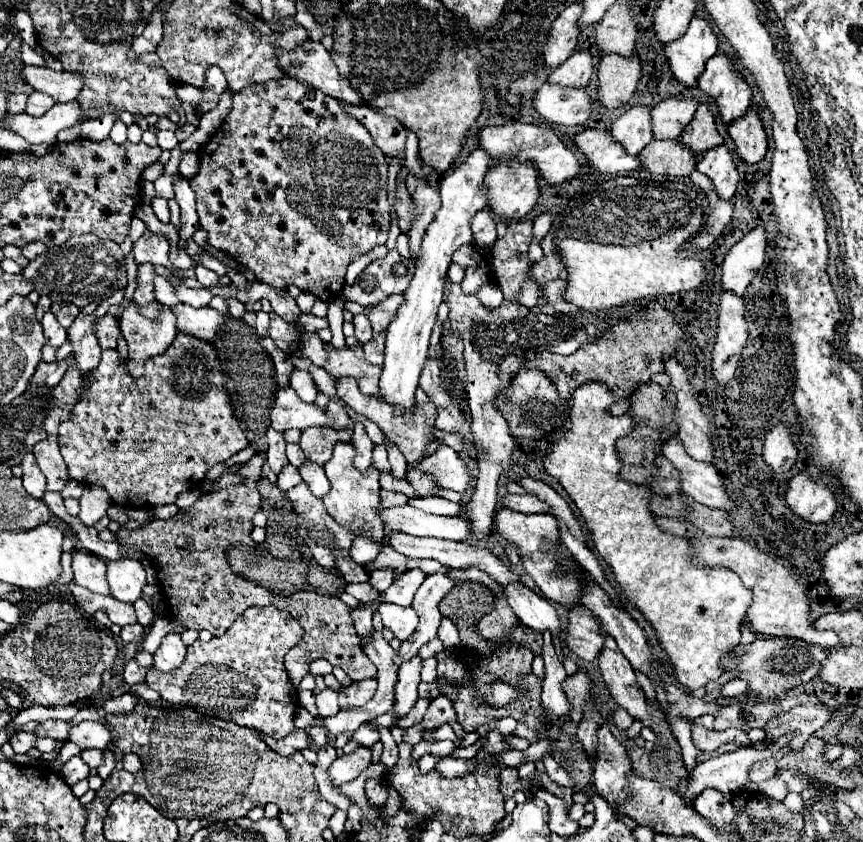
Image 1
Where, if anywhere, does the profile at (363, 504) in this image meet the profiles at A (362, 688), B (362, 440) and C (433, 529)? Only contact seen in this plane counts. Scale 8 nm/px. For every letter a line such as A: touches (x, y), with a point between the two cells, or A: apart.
A: apart
B: touches (353, 457)
C: touches (380, 520)

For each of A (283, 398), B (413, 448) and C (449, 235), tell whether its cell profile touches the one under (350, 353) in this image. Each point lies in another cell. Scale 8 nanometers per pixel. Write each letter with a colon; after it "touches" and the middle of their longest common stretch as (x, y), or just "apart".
A: apart
B: touches (356, 385)
C: touches (379, 379)

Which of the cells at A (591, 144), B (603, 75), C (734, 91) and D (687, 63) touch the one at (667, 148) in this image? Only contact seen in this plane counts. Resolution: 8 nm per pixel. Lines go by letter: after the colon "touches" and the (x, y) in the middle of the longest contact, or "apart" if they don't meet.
A: touches (639, 161)
B: apart
C: apart
D: apart

